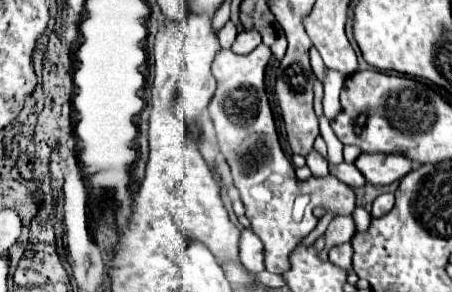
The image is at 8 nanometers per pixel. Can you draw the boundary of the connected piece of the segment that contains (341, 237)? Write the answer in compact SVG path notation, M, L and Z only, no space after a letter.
M337 216L333 218L333 222L328 225L325 235L325 247L321 250L321 258L328 260L329 250L336 245L349 242L351 236L355 234L355 220L353 216Z

